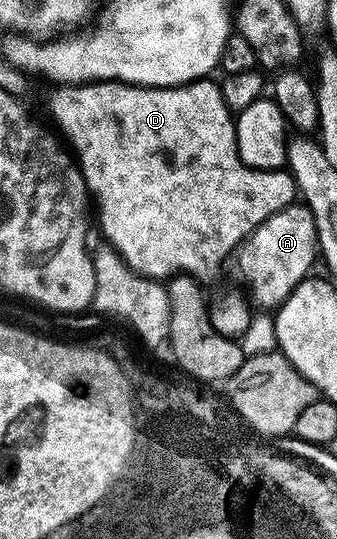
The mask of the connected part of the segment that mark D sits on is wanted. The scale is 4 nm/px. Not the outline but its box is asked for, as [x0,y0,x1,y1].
[51,77,297,281]

